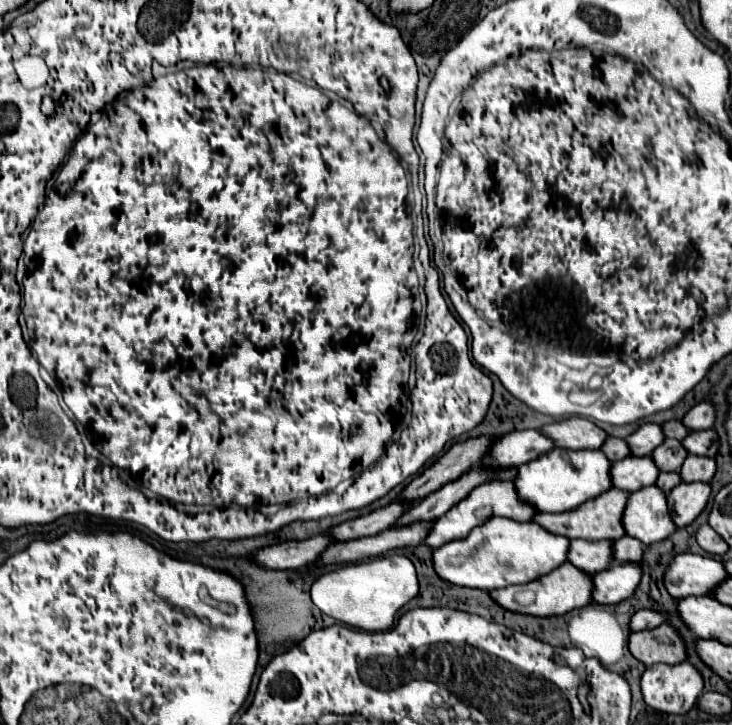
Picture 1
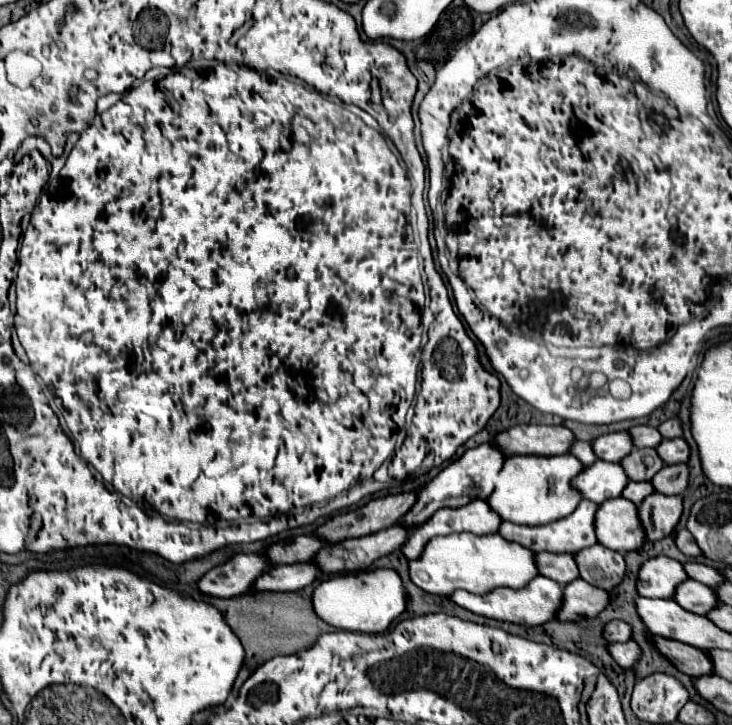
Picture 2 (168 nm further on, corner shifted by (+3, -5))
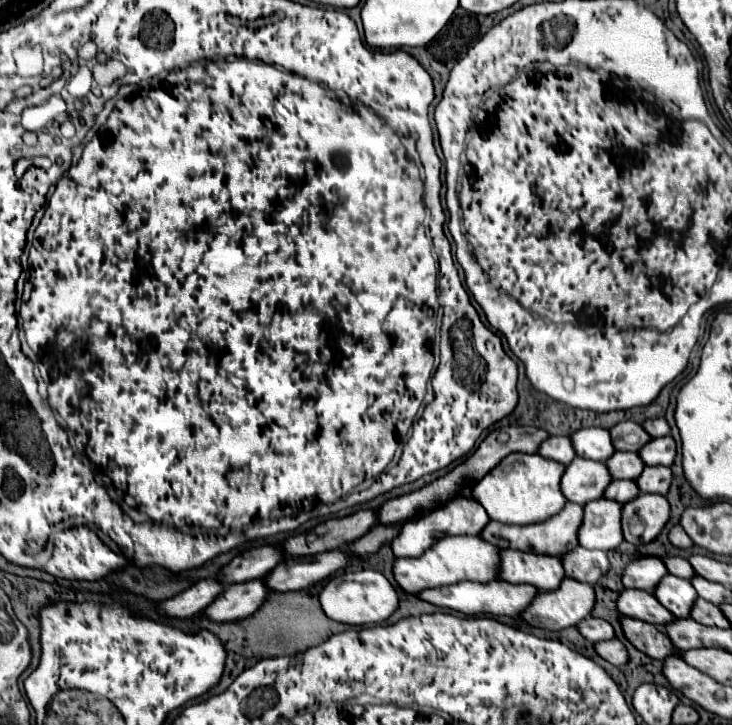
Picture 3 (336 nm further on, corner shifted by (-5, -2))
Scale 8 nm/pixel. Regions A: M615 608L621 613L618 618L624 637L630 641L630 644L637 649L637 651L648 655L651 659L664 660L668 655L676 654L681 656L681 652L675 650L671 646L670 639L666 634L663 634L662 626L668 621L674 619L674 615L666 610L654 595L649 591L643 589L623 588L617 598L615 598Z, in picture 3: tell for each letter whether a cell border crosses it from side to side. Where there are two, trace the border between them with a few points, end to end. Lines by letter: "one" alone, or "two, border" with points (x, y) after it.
A: two, border (621, 616), (626, 615), (631, 618), (645, 620), (661, 629)

